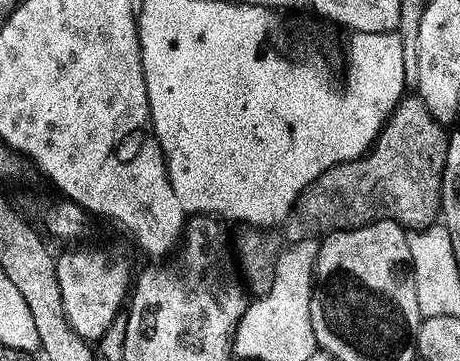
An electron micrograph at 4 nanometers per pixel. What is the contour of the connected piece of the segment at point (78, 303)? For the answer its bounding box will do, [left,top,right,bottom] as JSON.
[56,249,132,343]

